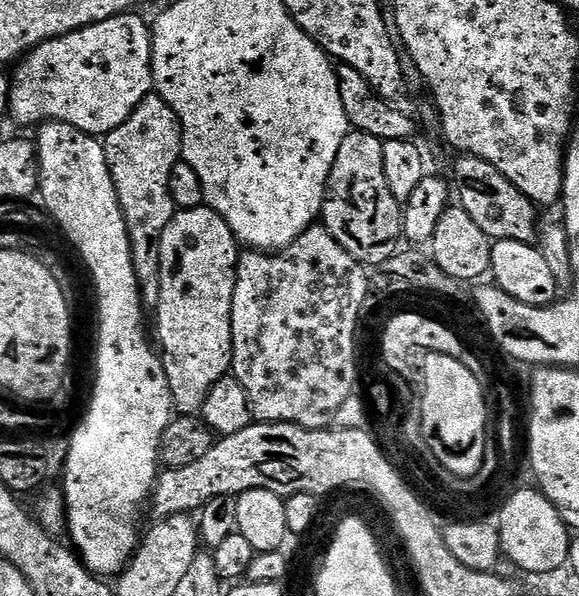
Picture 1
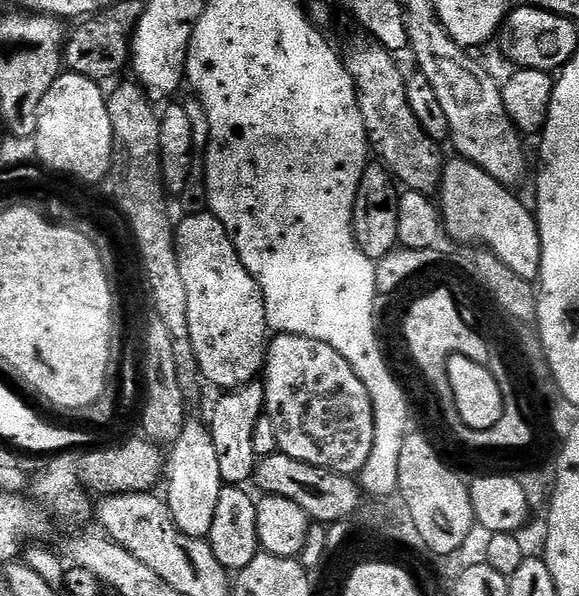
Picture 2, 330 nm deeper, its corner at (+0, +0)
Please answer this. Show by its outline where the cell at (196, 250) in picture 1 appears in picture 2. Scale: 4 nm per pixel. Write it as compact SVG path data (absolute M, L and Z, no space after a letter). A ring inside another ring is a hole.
M205 210L185 215L183 219L174 228L176 257L182 283L186 285L186 318L190 318L190 342L194 346L200 376L221 390L251 384L263 373L270 339L262 290L258 282L254 282L250 270L242 266L242 258L238 258L238 250L234 250L234 242L219 218Z

